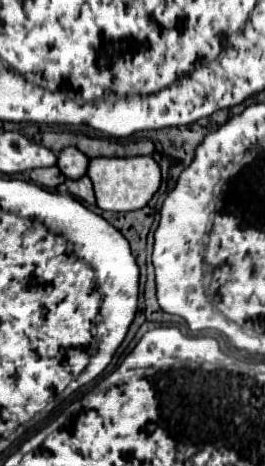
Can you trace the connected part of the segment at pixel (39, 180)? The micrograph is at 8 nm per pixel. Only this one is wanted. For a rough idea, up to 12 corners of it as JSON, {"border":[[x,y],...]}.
{"border":[[59,167],[33,169],[31,181],[55,189],[67,177]]}

